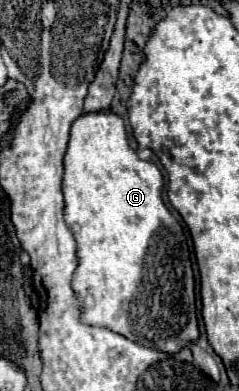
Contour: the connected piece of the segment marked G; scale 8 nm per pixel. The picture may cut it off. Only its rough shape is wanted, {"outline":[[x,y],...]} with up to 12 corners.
{"outline":[[111,111],[65,153],[81,321],[177,353],[199,337],[163,175]]}

